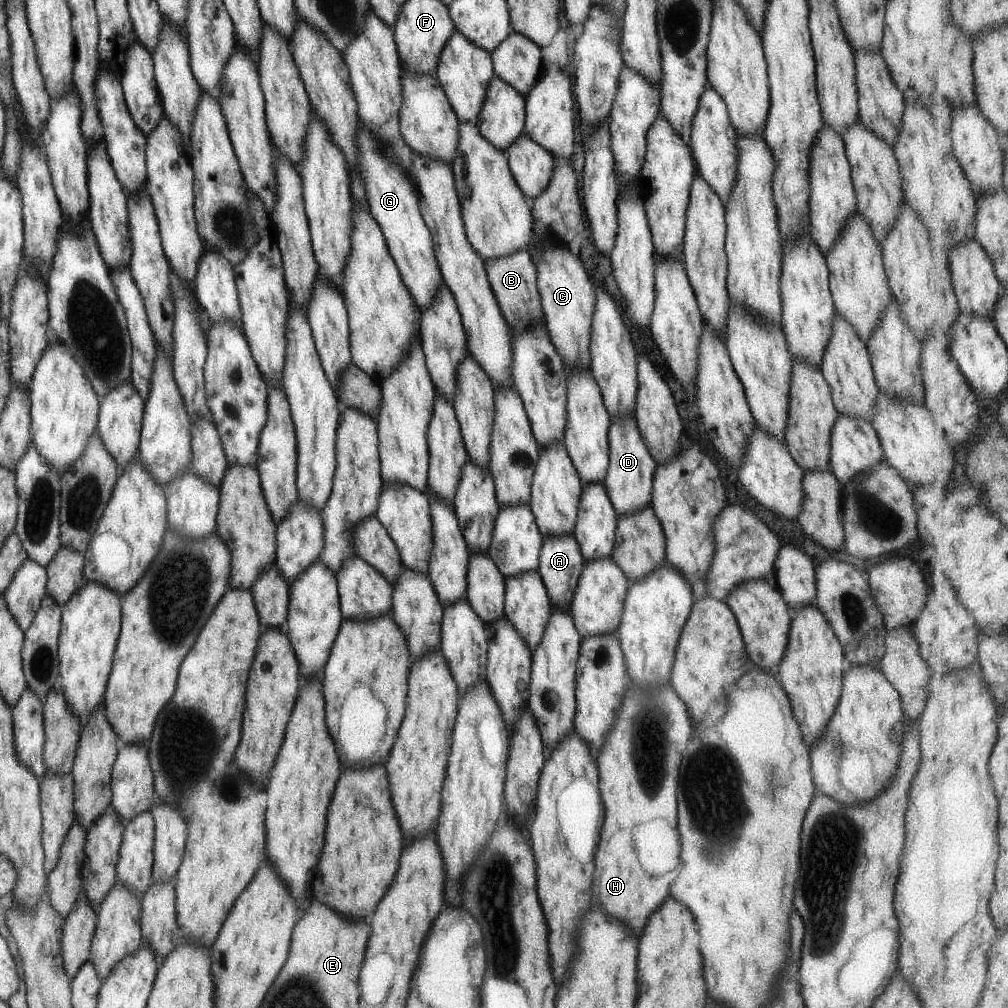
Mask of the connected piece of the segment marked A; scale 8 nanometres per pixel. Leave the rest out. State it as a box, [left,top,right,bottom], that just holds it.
[536,533,584,610]

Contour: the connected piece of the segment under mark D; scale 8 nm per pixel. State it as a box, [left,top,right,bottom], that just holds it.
[602,415,656,516]

